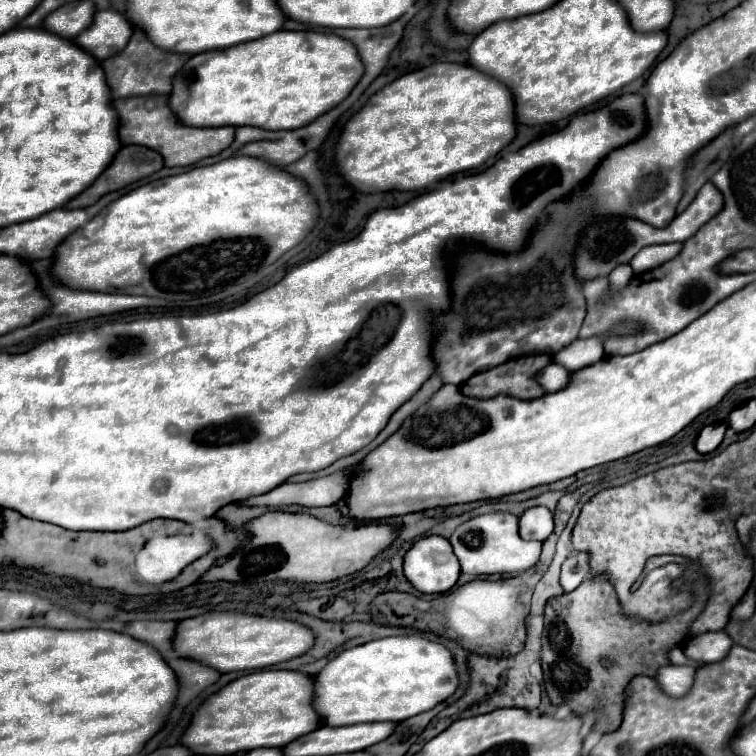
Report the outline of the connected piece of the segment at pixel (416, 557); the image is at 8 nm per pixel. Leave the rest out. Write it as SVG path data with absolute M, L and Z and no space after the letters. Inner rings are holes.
M423 537L405 555L405 577L421 593L449 591L459 573L459 561L445 537Z

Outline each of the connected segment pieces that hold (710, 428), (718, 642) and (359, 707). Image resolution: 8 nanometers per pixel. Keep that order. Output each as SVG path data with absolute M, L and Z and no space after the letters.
M707 425L697 437L697 443L695 443L697 451L703 453L703 455L713 453L721 445L721 441L725 437L725 431L727 431L725 425Z
M715 631L715 633L703 633L693 639L689 639L683 647L683 653L691 661L699 663L709 663L709 661L721 661L725 653L729 651L729 645L733 641L725 631Z
M397 635L369 641L365 645L353 647L331 659L321 673L315 675L317 681L317 713L325 717L325 725L349 725L367 721L405 721L413 715L433 709L437 703L451 697L459 687L459 673L453 653L435 641L427 641L421 635Z

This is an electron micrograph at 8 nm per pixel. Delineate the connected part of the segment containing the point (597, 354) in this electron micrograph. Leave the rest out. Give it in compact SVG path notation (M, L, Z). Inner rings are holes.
M597 337L593 339L577 339L575 345L567 345L565 349L561 349L561 353L553 355L555 363L561 363L565 369L579 371L581 367L593 365L595 361L603 359L603 349L601 349L601 341L597 341Z

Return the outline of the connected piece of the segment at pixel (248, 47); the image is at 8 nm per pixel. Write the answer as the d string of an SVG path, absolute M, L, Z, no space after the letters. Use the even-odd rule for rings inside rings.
M277 31L257 41L193 55L173 77L171 111L193 127L253 125L269 131L299 129L349 97L363 77L353 43L321 31Z

